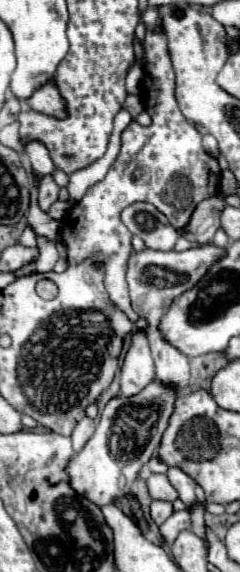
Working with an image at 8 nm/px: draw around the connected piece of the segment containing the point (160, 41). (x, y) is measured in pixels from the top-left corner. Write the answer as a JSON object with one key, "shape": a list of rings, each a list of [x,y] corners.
{"shape":[[[147,32],[145,36],[145,78],[143,92],[145,108],[153,120],[149,128],[131,122],[121,134],[121,152],[107,176],[93,184],[87,194],[71,208],[67,216],[67,224],[61,228],[61,240],[67,248],[69,264],[79,264],[85,258],[105,262],[105,288],[115,306],[119,306],[131,322],[137,322],[137,312],[129,302],[127,288],[127,262],[133,252],[132,234],[121,222],[119,214],[123,208],[135,202],[151,202],[153,206],[165,208],[165,216],[171,226],[183,230],[195,210],[195,206],[219,192],[219,164],[213,156],[209,156],[201,146],[201,134],[185,120],[175,100],[175,72],[167,52],[167,38],[163,32]]]}

